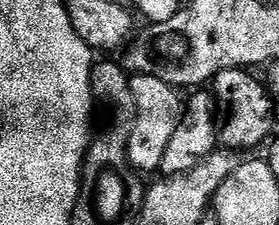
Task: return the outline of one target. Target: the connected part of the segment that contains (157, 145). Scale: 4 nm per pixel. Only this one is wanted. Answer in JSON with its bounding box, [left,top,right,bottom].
[126,75,182,172]

